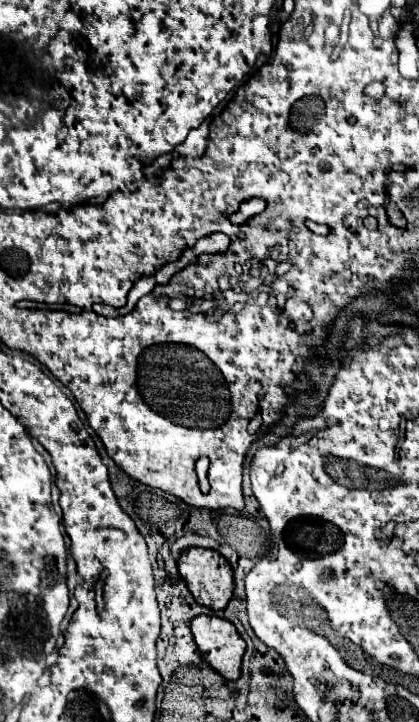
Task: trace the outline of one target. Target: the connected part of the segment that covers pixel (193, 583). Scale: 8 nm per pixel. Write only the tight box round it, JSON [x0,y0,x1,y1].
[179,548,235,610]

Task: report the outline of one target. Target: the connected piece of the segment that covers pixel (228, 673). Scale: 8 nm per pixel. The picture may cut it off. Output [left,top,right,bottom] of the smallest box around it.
[191,616,245,680]

